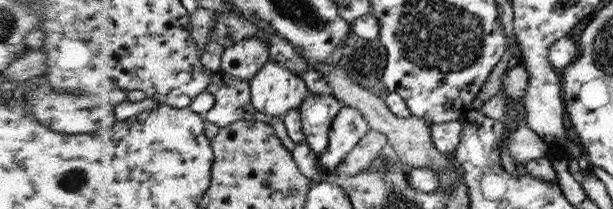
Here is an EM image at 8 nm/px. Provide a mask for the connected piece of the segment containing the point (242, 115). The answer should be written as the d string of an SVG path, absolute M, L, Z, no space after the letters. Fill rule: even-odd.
M221 70L213 76L209 90L216 95L217 103L205 115L207 120L215 122L221 127L252 119L272 123L287 147L292 152L296 150L297 142L290 136L285 117L266 114L254 106L250 80L236 78Z

